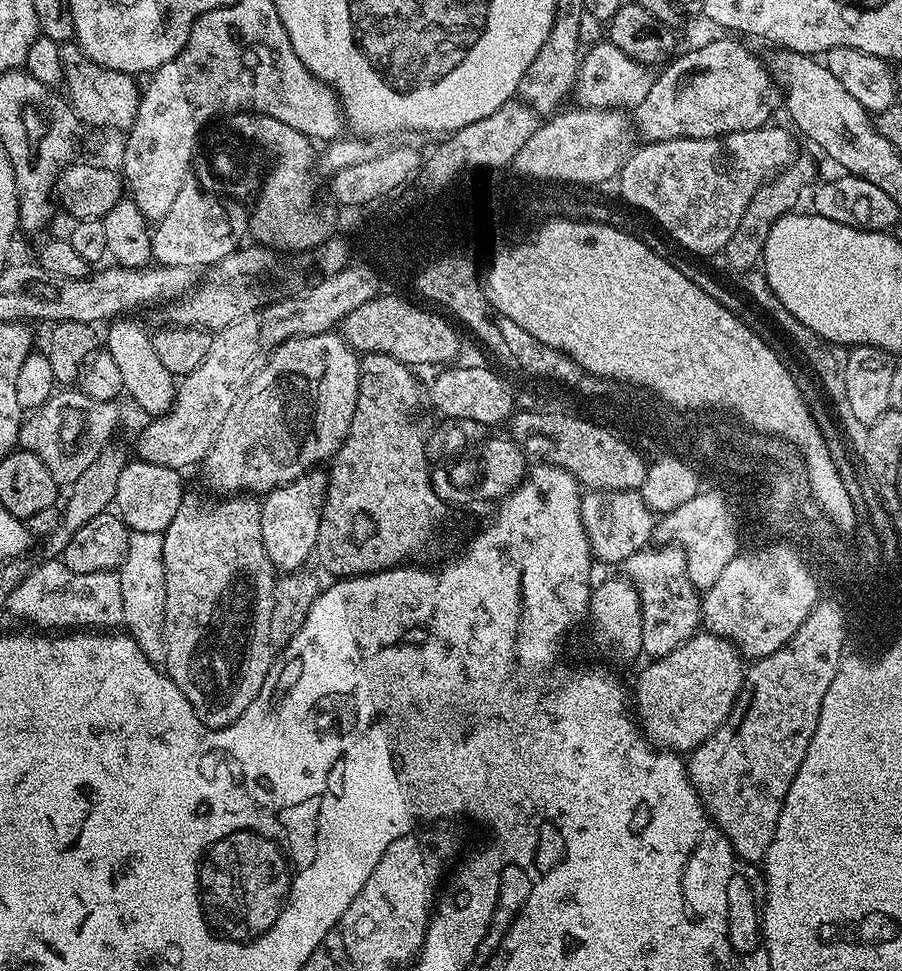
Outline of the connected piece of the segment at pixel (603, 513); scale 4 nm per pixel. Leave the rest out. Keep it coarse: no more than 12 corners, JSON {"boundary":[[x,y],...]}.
{"boundary":[[588,490],[592,556],[623,565],[658,520],[639,491]]}

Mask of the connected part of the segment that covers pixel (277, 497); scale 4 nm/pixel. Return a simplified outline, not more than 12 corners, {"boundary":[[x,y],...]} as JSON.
{"boundary":[[327,471],[302,473],[259,501],[273,569],[313,555]]}

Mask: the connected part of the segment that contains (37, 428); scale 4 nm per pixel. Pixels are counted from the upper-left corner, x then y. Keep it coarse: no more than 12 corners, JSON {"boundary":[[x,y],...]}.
{"boundary":[[54,394],[23,417],[19,447],[60,486],[109,443],[119,403]]}

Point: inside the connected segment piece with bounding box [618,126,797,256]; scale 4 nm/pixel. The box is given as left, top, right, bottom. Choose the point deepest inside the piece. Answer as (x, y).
(698, 189)

